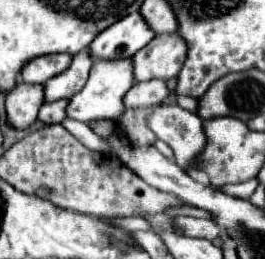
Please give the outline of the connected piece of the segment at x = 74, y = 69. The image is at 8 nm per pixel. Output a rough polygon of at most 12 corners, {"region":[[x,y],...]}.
{"region":[[78,52],[68,70],[44,84],[44,102],[84,88],[90,54]]}

